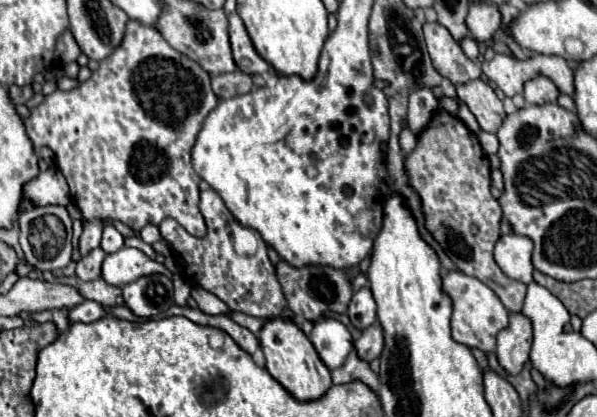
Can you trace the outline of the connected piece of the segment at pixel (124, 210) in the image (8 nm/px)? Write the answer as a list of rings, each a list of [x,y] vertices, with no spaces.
[[[129,21],[127,31],[125,31],[125,41],[121,43],[121,49],[115,49],[113,55],[109,55],[105,61],[99,63],[99,69],[91,73],[91,77],[87,81],[83,81],[79,87],[71,89],[71,91],[55,91],[51,95],[47,95],[43,99],[43,103],[39,103],[37,107],[31,109],[31,115],[27,119],[23,119],[25,123],[25,131],[29,135],[29,139],[33,141],[35,149],[41,147],[49,147],[55,153],[55,163],[61,169],[61,173],[65,175],[69,189],[71,189],[71,197],[75,201],[75,205],[81,209],[83,219],[117,219],[121,223],[125,223],[127,227],[131,227],[133,231],[139,231],[141,227],[145,227],[145,223],[155,223],[159,225],[165,217],[173,217],[175,221],[179,221],[191,235],[195,237],[203,237],[207,233],[203,215],[199,211],[199,185],[201,185],[201,177],[195,173],[193,165],[191,165],[191,147],[193,141],[201,129],[201,121],[205,119],[205,113],[209,113],[209,109],[213,109],[213,105],[217,105],[217,97],[211,91],[211,83],[209,83],[209,73],[201,69],[201,65],[197,65],[195,61],[187,59],[183,53],[175,51],[157,29],[149,29],[145,25],[141,25],[139,21]]]

